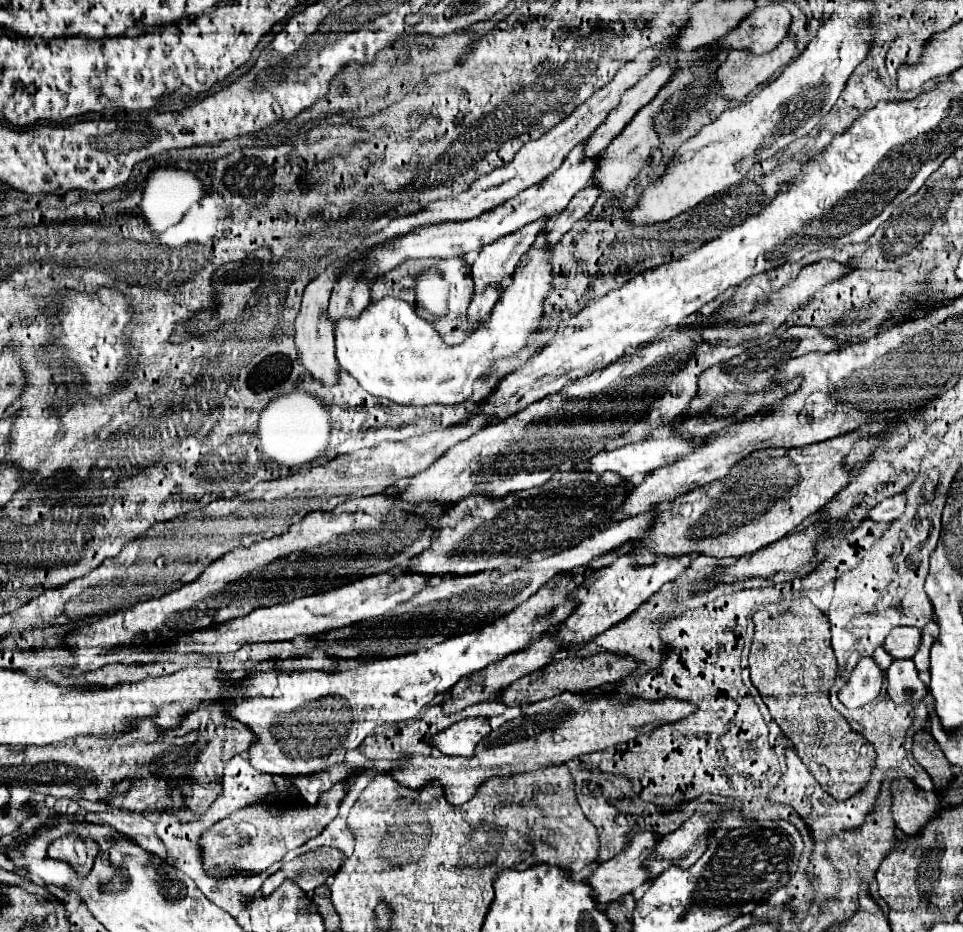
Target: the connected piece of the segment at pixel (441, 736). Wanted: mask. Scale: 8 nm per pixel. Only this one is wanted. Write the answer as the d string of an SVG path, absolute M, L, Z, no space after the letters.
M485 717L461 719L449 725L445 731L435 733L429 739L429 747L439 749L443 755L459 755L471 757L477 741L481 741L489 733L489 723Z

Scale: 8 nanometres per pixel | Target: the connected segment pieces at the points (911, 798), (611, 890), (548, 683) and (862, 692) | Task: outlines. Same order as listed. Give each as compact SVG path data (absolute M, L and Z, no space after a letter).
M897 777L891 781L891 817L905 835L917 833L923 827L927 817L935 817L939 811L939 799L933 791L917 787L907 777Z
M649 831L637 833L629 841L627 849L623 849L619 855L615 855L607 863L599 863L599 867L585 879L587 885L591 885L591 897L593 897L593 901L597 905L605 905L605 903L611 903L611 901L615 901L615 899L631 893L635 887L643 885L645 879L647 879L647 875L643 873L643 861L651 853L651 849L655 849L655 845L657 845L657 835L655 833L649 833Z
M601 653L601 655L589 657L589 659L573 659L573 657L567 657L567 659L557 661L557 663L549 663L547 667L537 669L535 673L529 673L523 679L511 683L507 689L501 691L499 701L505 703L505 705L513 705L513 703L515 705L523 705L523 703L537 703L537 701L543 701L547 697L555 697L555 695L559 695L563 691L579 693L579 691L597 689L597 687L615 683L617 679L629 675L629 671L635 669L635 665L637 663L633 659L629 659L629 657L617 659L617 655L613 655L613 653Z
M863 657L851 671L847 683L841 687L839 701L847 709L863 707L873 699L877 699L881 691L881 681L883 681L883 671L873 663L871 657Z

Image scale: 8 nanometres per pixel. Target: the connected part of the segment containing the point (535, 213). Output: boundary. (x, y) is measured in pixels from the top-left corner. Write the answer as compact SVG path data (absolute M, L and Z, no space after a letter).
M579 145L579 149L573 149L567 157L567 161L563 161L563 165L551 173L547 179L543 179L539 185L525 189L523 193L519 193L517 197L513 197L511 201L471 219L471 221L461 221L455 225L429 225L419 229L417 233L411 233L407 237L401 237L399 241L391 241L391 245L403 245L403 249L395 249L395 253L391 253L391 245L383 245L383 249L371 249L365 253L365 257L379 257L379 273L387 273L389 269L393 269L395 265L401 265L405 259L415 259L415 257L427 257L427 259L449 259L449 257L459 257L465 255L469 251L479 251L483 245L489 245L491 241L513 233L515 229L521 229L523 225L537 221L541 217L555 217L559 215L569 201L573 199L573 195L587 187L591 181L591 169L595 169L595 159L585 161L583 159L583 145Z

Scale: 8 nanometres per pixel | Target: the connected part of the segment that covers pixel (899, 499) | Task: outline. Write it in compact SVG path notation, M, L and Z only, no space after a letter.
M895 495L893 499L887 497L883 499L877 507L873 507L865 519L871 519L875 523L889 523L889 521L895 521L905 509L905 497L903 495Z

